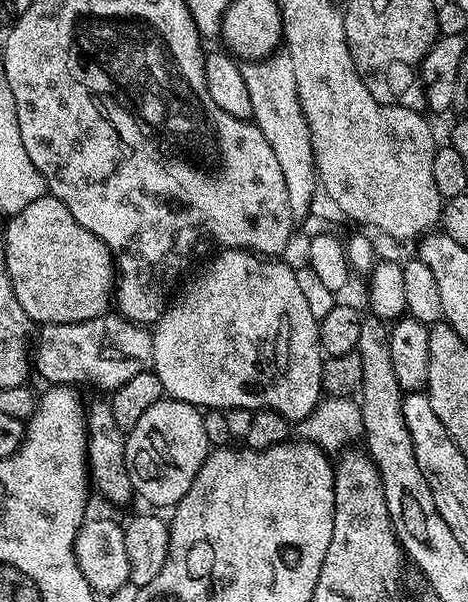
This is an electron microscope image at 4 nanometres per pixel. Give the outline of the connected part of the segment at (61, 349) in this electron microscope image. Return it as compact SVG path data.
M109 313L106 315L99 315L94 317L90 321L78 321L77 323L45 323L39 328L40 331L35 332L34 335L34 371L41 375L45 379L45 384L48 385L78 385L83 379L84 375L89 375L92 378L92 383L96 387L108 387L111 388L113 385L119 385L124 383L130 377L134 377L134 373L140 373L142 371L149 370L150 364L152 363L152 337L153 332L149 330L147 326L131 323L128 319L124 318L119 313Z

